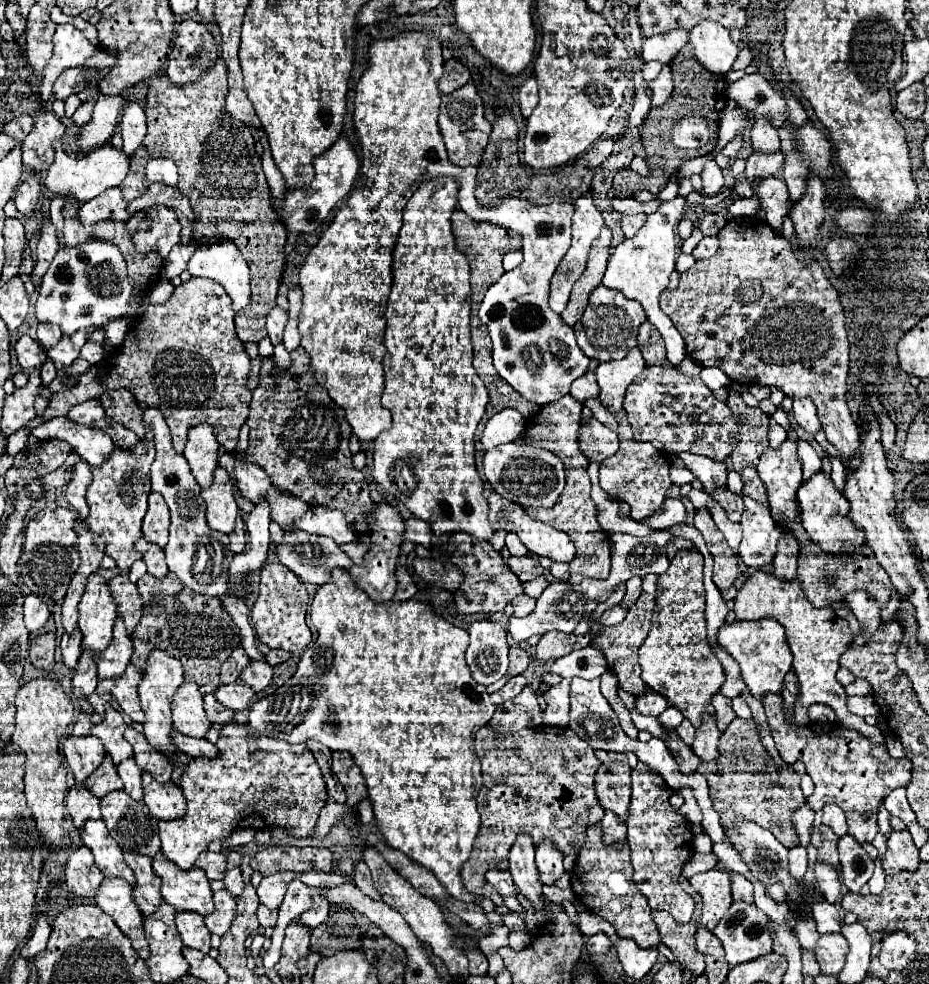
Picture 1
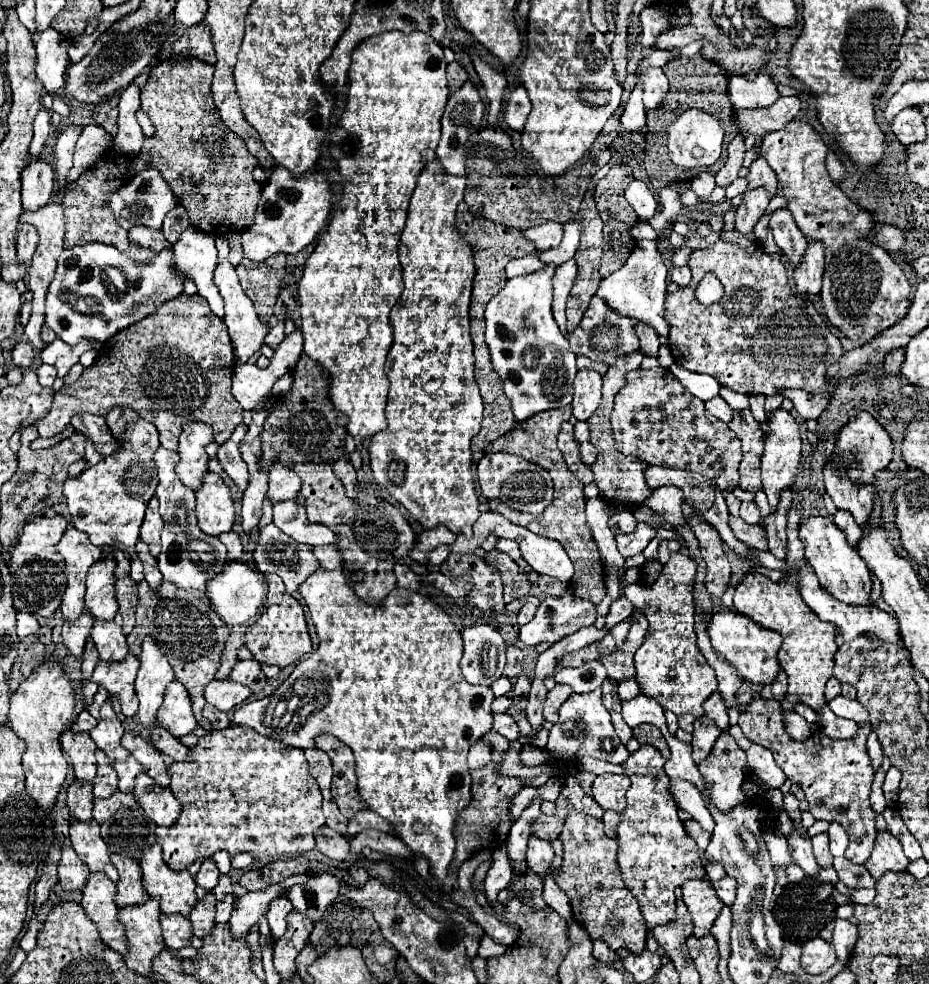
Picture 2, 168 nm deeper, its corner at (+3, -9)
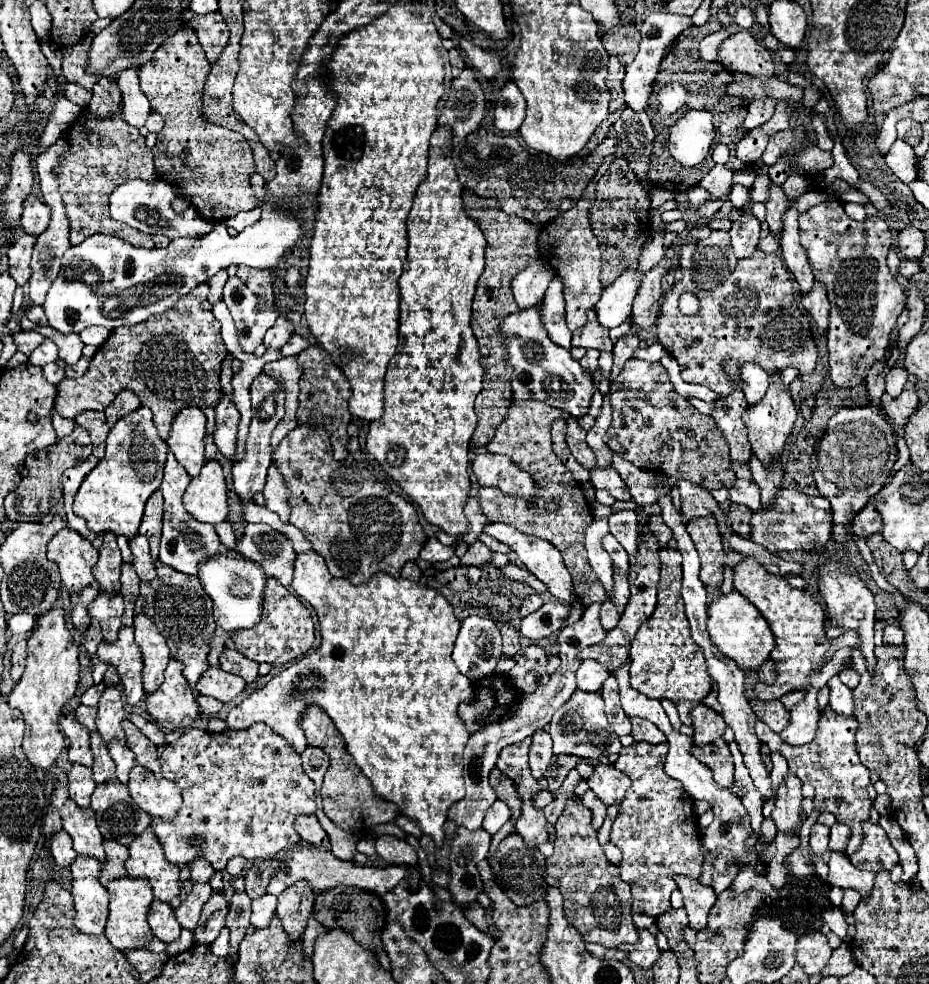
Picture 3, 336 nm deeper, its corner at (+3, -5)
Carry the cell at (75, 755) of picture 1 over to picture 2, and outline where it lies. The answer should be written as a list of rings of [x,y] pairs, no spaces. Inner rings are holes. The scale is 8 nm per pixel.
[[[66,730],[60,738],[60,746],[68,762],[72,764],[76,778],[82,782],[92,782],[92,778],[96,776],[96,744],[92,742],[92,738],[86,732],[74,734],[72,730]]]

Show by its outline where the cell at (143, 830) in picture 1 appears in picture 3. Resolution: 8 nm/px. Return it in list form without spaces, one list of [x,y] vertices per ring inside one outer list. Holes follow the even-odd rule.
[[[116,778],[96,786],[90,806],[96,812],[100,834],[124,846],[150,826],[150,816],[136,806],[126,786]]]

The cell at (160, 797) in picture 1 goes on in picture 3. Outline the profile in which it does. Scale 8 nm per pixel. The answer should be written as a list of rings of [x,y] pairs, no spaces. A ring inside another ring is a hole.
[[[134,766],[130,770],[128,792],[132,800],[150,816],[158,816],[164,820],[174,818],[182,798],[180,790],[174,782],[166,778],[156,778],[150,770],[142,766]]]

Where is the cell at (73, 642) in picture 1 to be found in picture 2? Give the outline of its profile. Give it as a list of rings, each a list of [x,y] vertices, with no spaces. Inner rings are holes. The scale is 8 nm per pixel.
[[[82,614],[78,620],[74,620],[72,624],[64,622],[64,632],[62,632],[62,638],[64,638],[64,646],[68,648],[68,652],[74,656],[74,658],[80,658],[82,652],[84,652],[84,644],[86,644],[86,638],[90,634],[90,628],[92,628],[92,616],[88,614]]]

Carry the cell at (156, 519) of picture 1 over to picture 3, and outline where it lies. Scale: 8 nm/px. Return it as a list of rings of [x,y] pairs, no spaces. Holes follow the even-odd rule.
[[[156,490],[148,502],[146,502],[146,512],[140,524],[140,534],[144,534],[150,540],[150,556],[158,560],[158,542],[162,534],[162,494]]]

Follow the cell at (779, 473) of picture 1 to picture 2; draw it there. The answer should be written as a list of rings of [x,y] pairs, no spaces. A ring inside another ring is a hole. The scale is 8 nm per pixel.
[[[776,410],[770,418],[768,424],[772,428],[772,432],[768,436],[764,436],[764,454],[762,454],[762,466],[760,466],[760,474],[762,474],[762,490],[768,496],[770,502],[770,510],[776,512],[776,506],[780,502],[780,494],[784,490],[790,488],[790,484],[796,482],[796,474],[798,474],[798,462],[800,462],[800,450],[802,450],[802,442],[800,442],[800,432],[798,432],[798,424],[792,418],[792,414],[788,414],[786,410]]]

